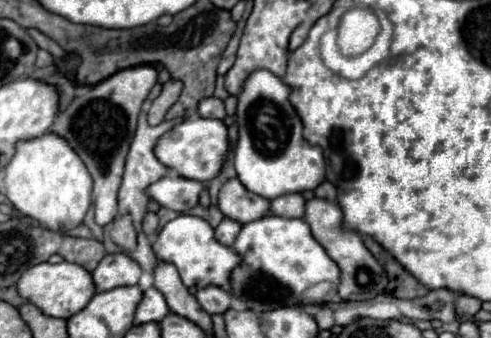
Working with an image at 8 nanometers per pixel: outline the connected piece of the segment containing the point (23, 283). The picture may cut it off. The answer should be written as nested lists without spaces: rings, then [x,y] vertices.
[[[62,261],[62,263],[56,263],[56,265],[40,263],[40,265],[30,267],[20,277],[16,289],[24,299],[38,305],[42,309],[42,313],[46,313],[50,317],[62,317],[62,319],[70,319],[72,315],[82,311],[96,293],[92,273],[86,271],[82,265],[70,263],[70,261]]]

